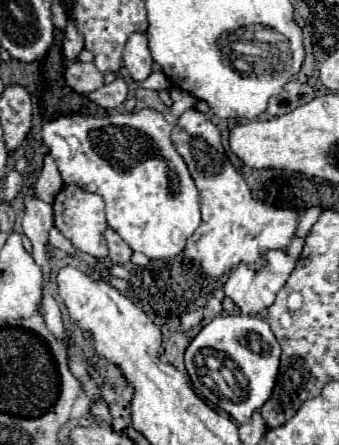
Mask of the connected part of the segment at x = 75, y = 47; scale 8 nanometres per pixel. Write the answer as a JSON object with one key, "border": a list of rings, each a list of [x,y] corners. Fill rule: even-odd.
{"border":[[[72,17],[68,19],[68,25],[66,25],[66,31],[64,31],[62,43],[64,43],[64,57],[66,57],[70,63],[74,63],[76,57],[78,57],[78,53],[80,53],[82,47],[84,47],[84,39],[82,39],[82,35],[78,33]]]}

